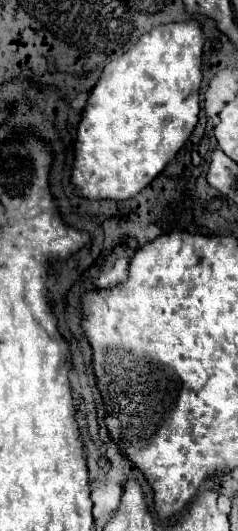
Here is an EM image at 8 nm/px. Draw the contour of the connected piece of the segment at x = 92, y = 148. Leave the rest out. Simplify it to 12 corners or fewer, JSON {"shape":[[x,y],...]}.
{"shape":[[198,20],[104,66],[72,182],[132,198],[198,124]]}

